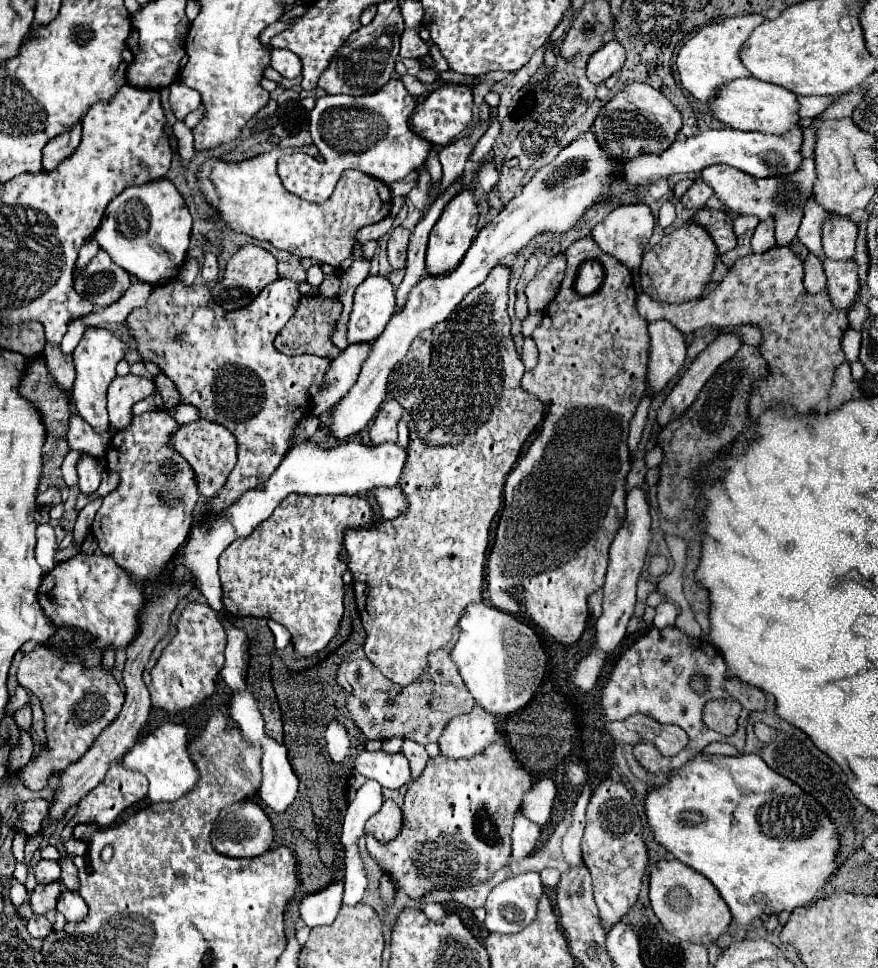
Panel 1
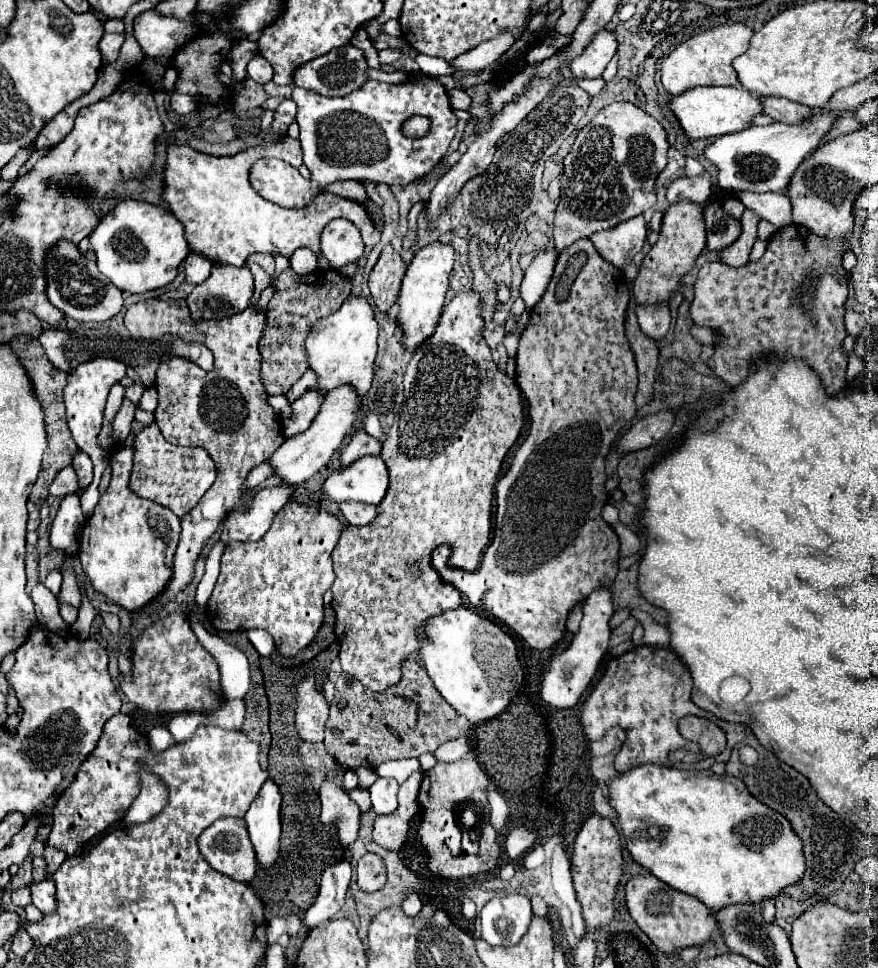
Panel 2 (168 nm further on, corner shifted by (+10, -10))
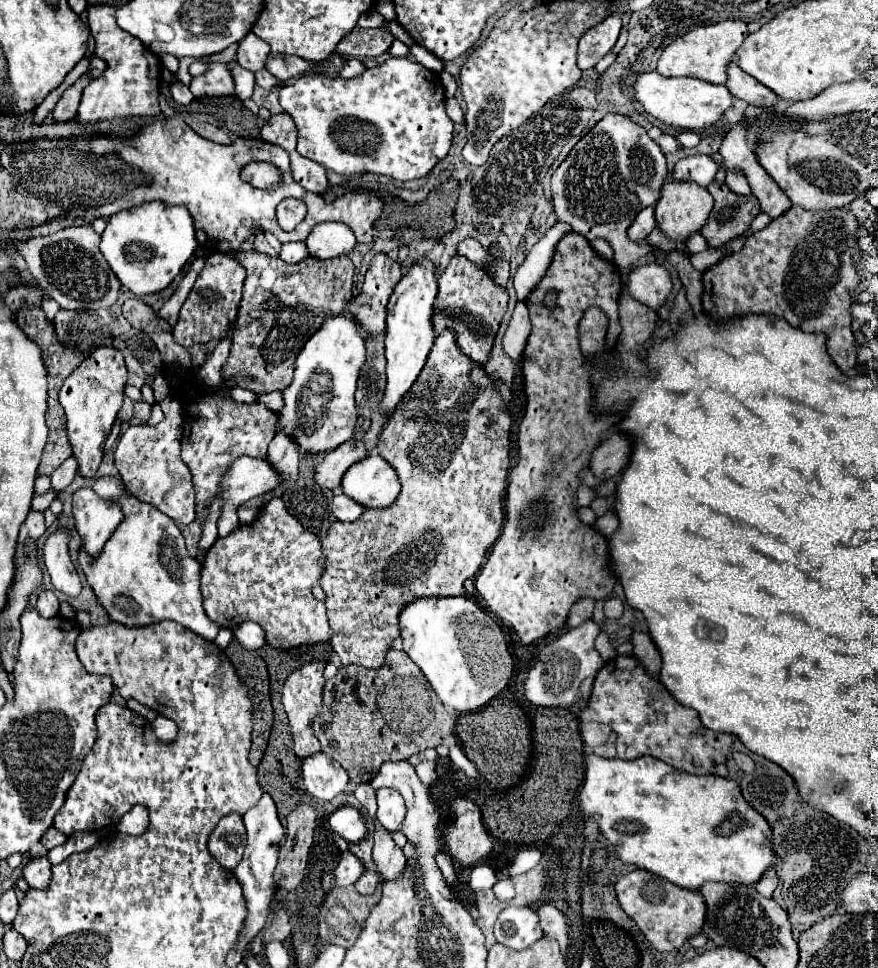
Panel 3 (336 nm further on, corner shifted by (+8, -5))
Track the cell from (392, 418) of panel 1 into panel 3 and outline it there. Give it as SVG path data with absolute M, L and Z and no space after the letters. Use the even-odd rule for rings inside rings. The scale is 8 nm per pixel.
M345 441L343 445L339 445L335 451L325 453L325 457L319 459L317 467L315 467L315 481L323 487L335 489L341 483L343 473L357 461L367 457L367 449L363 441Z

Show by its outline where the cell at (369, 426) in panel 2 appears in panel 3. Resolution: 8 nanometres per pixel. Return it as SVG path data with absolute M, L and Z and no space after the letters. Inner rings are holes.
M349 313L327 317L295 361L293 383L283 391L285 407L279 411L277 425L295 435L299 447L307 453L321 453L353 439L359 423L355 391L359 371L367 357L367 335Z

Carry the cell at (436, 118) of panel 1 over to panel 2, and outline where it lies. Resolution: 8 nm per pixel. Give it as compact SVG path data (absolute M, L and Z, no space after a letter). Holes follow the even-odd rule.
M413 116L409 122L405 122L403 130L405 130L405 134L409 134L411 138L415 138L415 136L425 134L427 126L429 126L429 120L427 120L427 118L423 118L423 116Z

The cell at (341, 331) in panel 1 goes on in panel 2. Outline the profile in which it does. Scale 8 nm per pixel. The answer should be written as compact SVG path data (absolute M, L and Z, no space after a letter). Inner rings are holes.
M307 370L307 372L303 374L303 378L285 394L285 398L287 398L289 404L291 404L291 402L295 402L297 398L301 398L307 390L311 390L313 386L317 386L317 376L315 376L315 372Z

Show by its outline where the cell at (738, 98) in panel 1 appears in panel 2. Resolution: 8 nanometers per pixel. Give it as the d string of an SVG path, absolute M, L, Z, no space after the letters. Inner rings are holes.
M699 86L699 88L685 90L683 94L671 96L667 102L667 108L675 114L681 128L685 130L685 134L693 140L717 138L717 136L725 136L731 132L741 132L749 126L749 120L755 114L761 114L759 98L747 90L739 90L733 86L729 86L729 88Z

